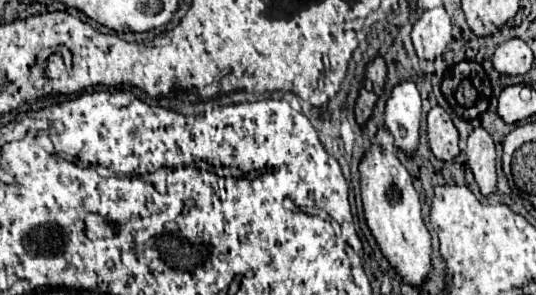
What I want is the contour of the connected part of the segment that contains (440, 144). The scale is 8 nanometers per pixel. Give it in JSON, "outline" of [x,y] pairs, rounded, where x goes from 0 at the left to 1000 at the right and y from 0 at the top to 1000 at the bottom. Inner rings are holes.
{"outline":[[[806,363],[799,383],[799,485],[821,546],[843,546],[858,519],[854,437],[825,363]]]}

